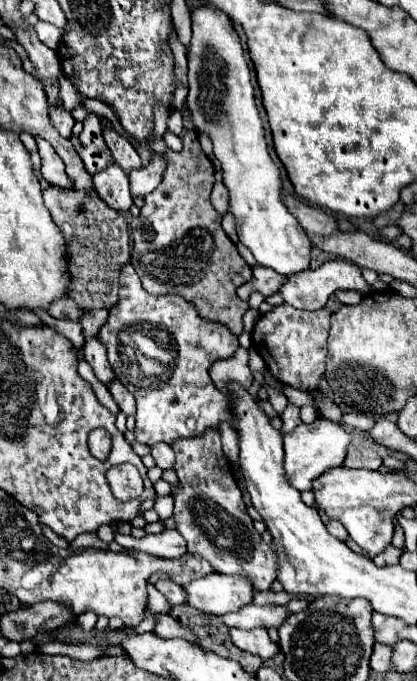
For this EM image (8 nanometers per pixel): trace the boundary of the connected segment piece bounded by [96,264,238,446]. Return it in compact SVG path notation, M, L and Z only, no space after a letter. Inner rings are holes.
M126 264L120 272L118 306L114 306L110 310L108 322L100 328L100 332L96 336L108 348L110 366L118 368L118 364L120 364L120 380L136 396L136 428L134 428L134 434L136 434L138 442L148 444L148 446L152 446L156 442L172 444L176 438L198 436L206 428L218 426L222 422L222 418L234 418L232 400L226 394L218 392L218 388L212 384L212 380L208 376L208 368L214 360L232 356L238 350L238 338L224 324L202 320L202 316L198 316L198 312L194 312L194 304L186 304L186 300L182 300L182 296L174 296L174 294L150 296L142 288L138 274L134 272L134 268L130 264ZM136 332L152 338L160 348L168 350L172 354L172 360L162 362L156 358L144 356L132 338Z

